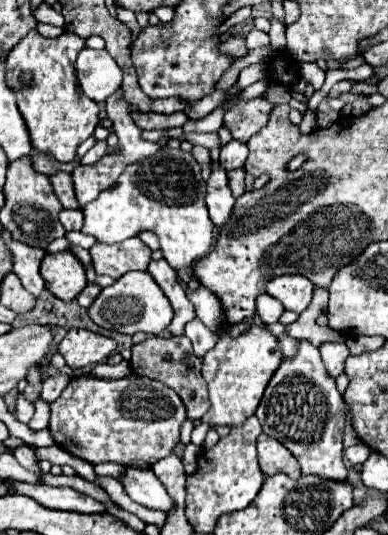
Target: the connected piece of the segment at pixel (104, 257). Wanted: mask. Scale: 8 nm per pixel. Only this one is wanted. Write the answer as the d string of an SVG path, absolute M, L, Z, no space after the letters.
M129 238L121 244L97 242L89 252L95 272L109 274L115 280L131 270L147 270L151 260L151 250L141 242L141 238Z

